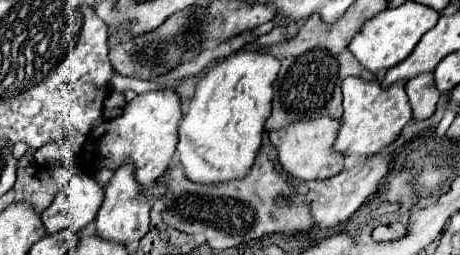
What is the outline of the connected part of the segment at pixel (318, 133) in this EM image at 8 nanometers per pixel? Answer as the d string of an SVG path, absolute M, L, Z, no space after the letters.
M322 117L316 121L296 121L296 125L288 125L288 129L278 129L270 133L270 141L278 151L278 159L292 177L310 181L310 179L328 179L344 169L344 155L334 151L334 141L338 137L342 121Z

